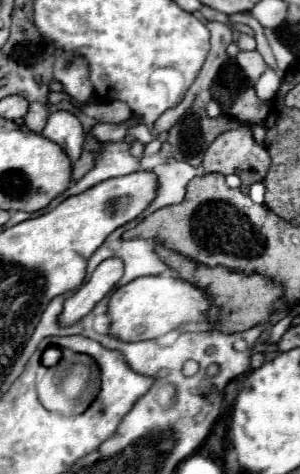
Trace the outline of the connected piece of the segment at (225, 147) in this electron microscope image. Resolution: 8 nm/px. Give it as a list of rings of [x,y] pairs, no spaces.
[[[243,123],[239,129],[233,129],[233,131],[225,131],[221,133],[207,149],[205,153],[205,159],[203,159],[203,169],[205,173],[221,173],[221,175],[239,175],[241,179],[241,185],[243,187],[249,187],[251,183],[257,183],[257,181],[263,181],[265,179],[265,173],[269,171],[269,165],[271,165],[271,157],[269,153],[265,151],[265,147],[257,145],[255,139],[253,139],[253,133],[251,133],[251,125]]]

